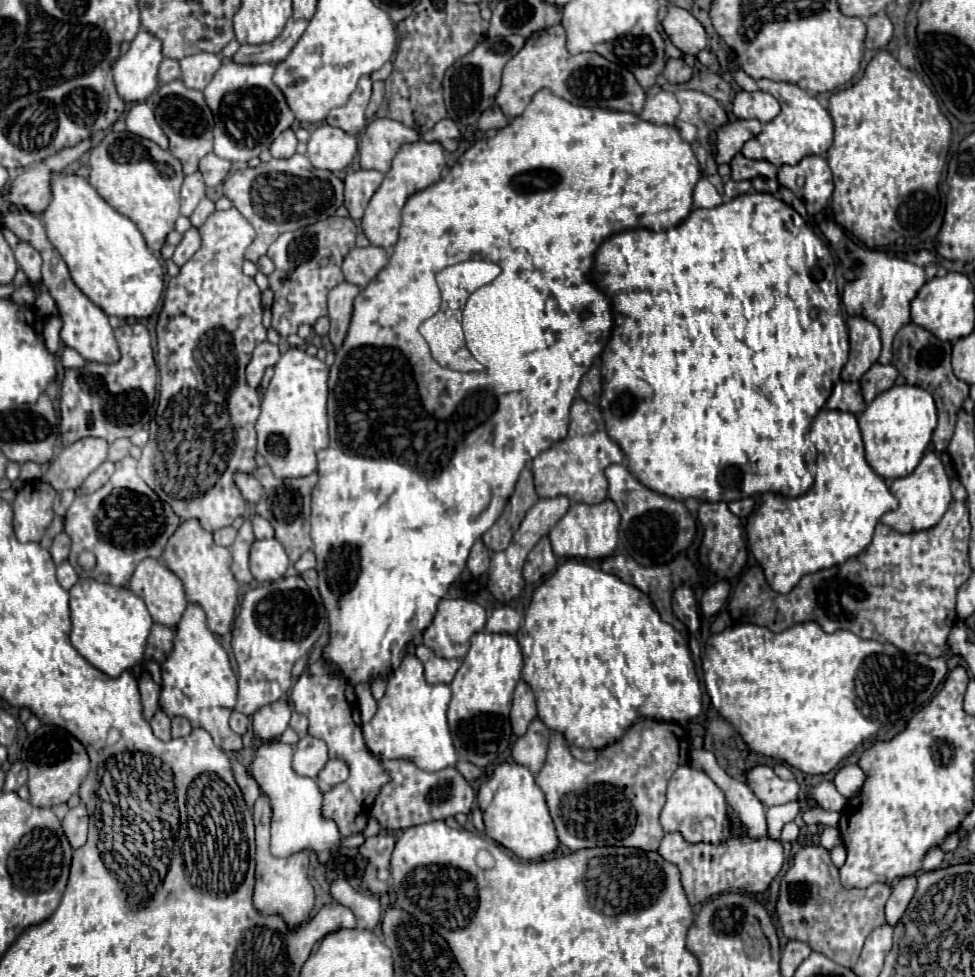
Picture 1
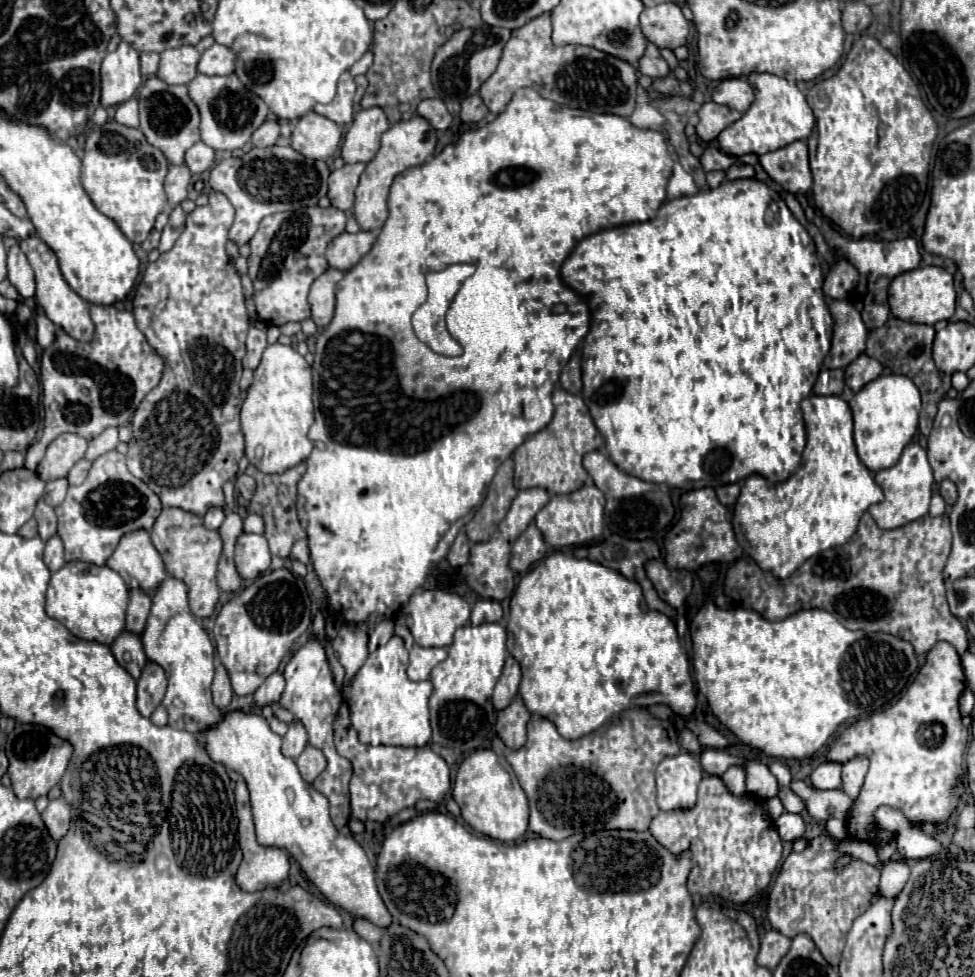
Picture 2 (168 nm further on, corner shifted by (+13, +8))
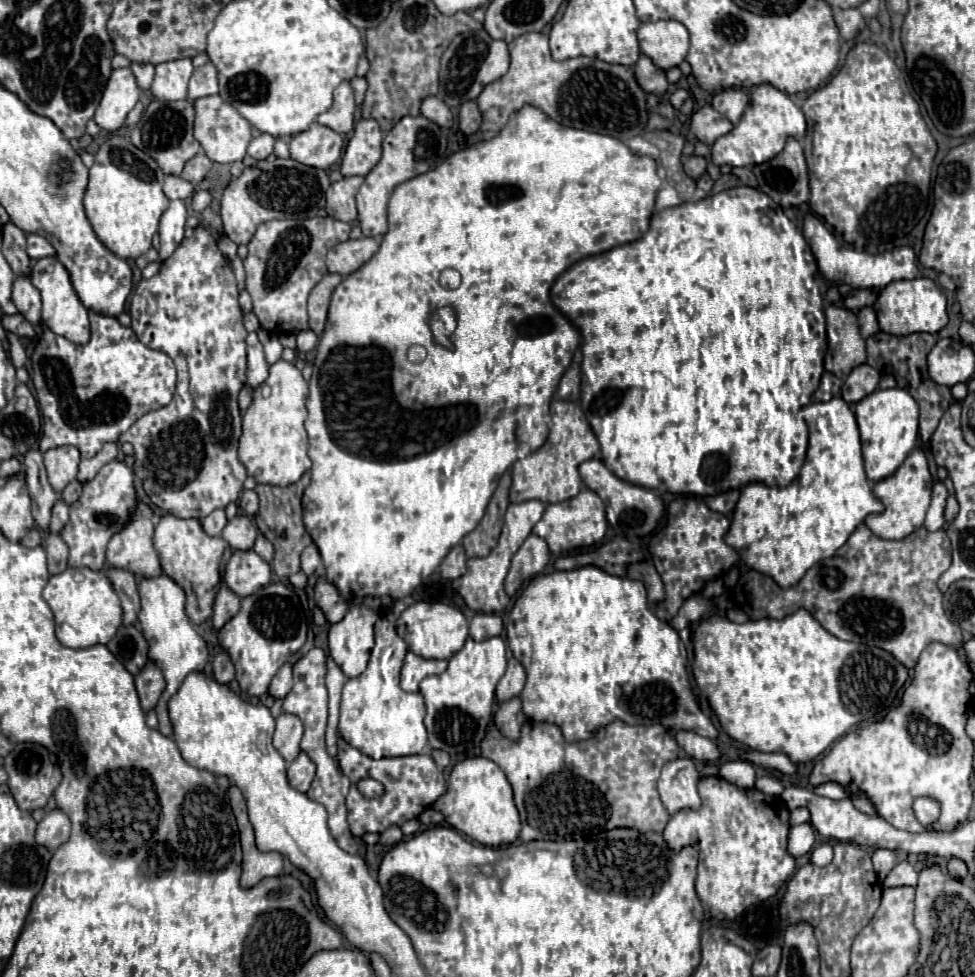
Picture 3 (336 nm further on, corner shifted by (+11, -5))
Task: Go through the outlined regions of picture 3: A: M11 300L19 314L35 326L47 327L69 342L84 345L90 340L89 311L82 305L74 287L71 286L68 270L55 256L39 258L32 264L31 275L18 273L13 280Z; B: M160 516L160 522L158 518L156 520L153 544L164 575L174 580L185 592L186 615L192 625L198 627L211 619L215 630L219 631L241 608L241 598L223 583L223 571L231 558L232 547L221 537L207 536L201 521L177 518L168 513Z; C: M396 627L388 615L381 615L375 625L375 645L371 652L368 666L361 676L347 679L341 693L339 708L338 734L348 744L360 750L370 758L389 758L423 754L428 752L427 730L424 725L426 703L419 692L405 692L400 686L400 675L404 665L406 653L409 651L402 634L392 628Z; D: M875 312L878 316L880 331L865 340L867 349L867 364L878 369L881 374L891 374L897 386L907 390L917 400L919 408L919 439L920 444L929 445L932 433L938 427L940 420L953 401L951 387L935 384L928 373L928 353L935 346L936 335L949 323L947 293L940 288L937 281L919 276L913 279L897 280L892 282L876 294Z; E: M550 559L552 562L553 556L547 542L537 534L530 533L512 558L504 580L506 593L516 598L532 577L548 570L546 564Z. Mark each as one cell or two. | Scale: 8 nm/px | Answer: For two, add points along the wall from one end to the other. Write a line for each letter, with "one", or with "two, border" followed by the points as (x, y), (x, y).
A: two, border (30, 276), (31, 283), (40, 294), (41, 323)
B: two, border (222, 582), (215, 594), (211, 618)
C: one
D: two, border (880, 331), (883, 330), (897, 335), (925, 331), (932, 335)
E: one

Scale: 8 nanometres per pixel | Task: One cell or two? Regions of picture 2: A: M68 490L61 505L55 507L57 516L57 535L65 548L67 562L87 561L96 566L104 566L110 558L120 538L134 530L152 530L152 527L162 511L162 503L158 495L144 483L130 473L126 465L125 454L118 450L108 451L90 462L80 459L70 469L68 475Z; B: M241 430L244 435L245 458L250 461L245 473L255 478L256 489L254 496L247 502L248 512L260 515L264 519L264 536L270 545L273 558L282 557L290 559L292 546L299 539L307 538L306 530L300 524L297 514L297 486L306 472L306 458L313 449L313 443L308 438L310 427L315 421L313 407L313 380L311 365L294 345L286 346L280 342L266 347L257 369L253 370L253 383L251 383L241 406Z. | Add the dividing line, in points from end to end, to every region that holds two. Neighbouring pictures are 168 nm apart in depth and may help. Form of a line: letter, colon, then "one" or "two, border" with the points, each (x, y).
A: two, border (91, 462), (85, 479), (79, 484), (69, 486)
B: two, border (304, 462), (300, 461), (280, 473), (263, 473), (250, 464)

